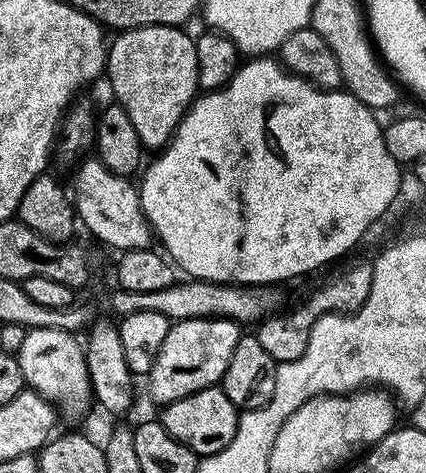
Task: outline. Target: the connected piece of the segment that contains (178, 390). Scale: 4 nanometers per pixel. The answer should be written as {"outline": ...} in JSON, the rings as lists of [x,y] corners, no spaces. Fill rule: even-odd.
{"outline":[[[216,316],[174,321],[150,372],[146,373],[148,394],[159,406],[166,406],[194,392],[216,387],[229,366],[229,358],[233,358],[240,335],[240,325],[235,321]]]}

